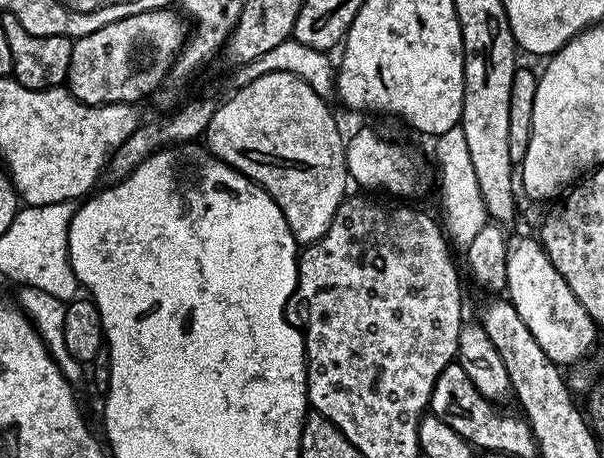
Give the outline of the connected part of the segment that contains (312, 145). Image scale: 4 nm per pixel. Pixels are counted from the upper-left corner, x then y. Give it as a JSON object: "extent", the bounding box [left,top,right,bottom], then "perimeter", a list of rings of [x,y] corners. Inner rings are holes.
{"extent":[205,72,348,244],"perimeter":[[[273,72],[245,84],[245,88],[234,91],[228,102],[219,102],[213,120],[205,135],[205,146],[216,159],[232,166],[237,172],[253,180],[281,208],[293,232],[296,243],[310,244],[321,240],[348,193],[347,152],[345,134],[339,131],[327,102],[311,82],[301,80],[289,72]]]}

